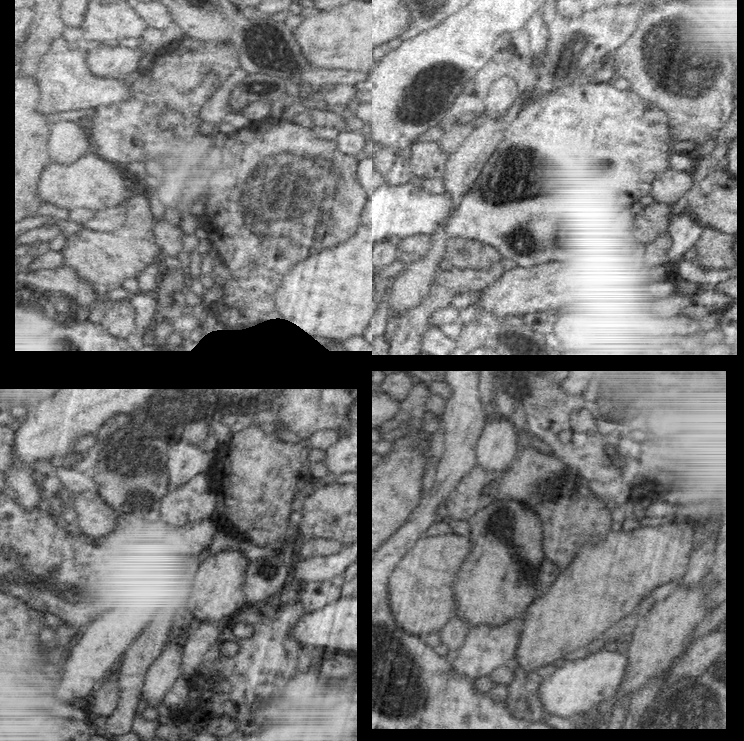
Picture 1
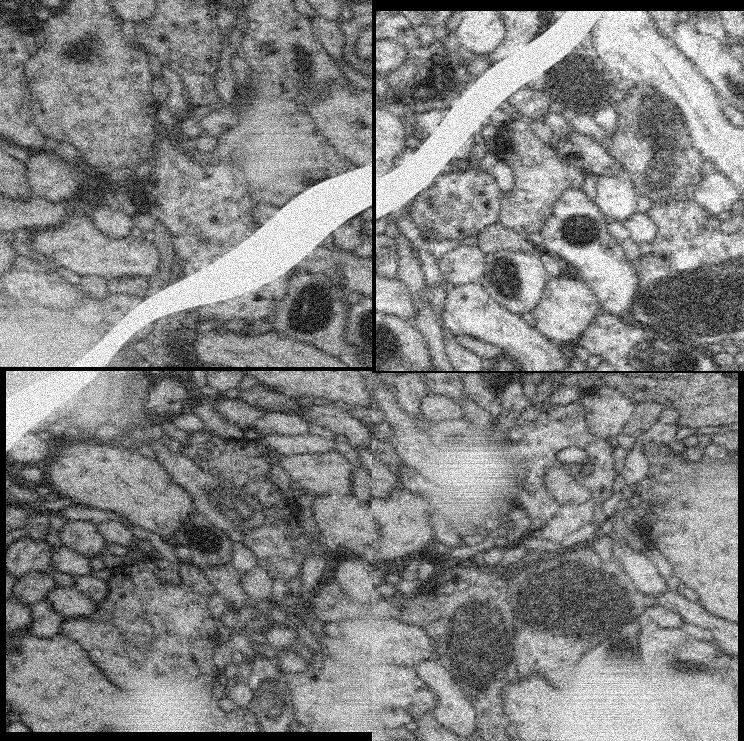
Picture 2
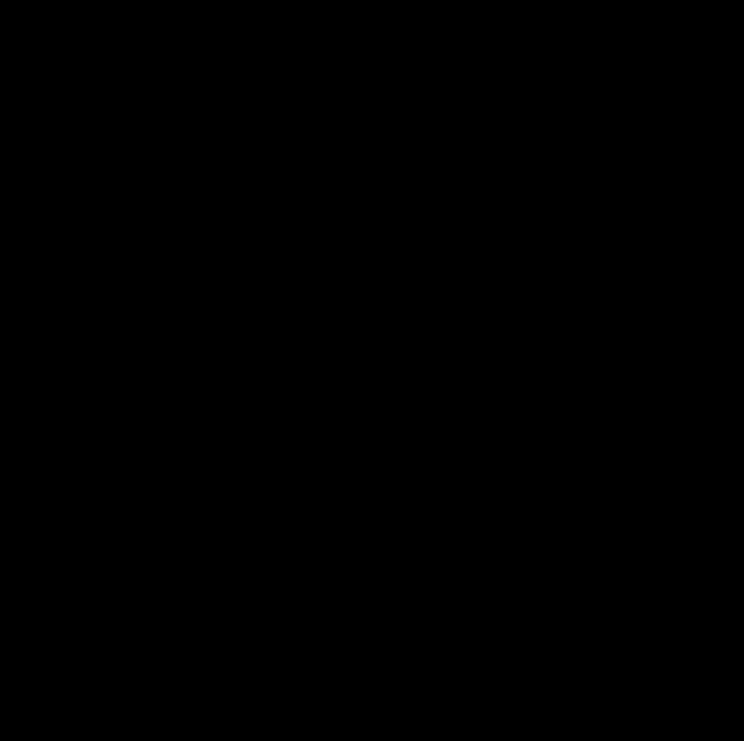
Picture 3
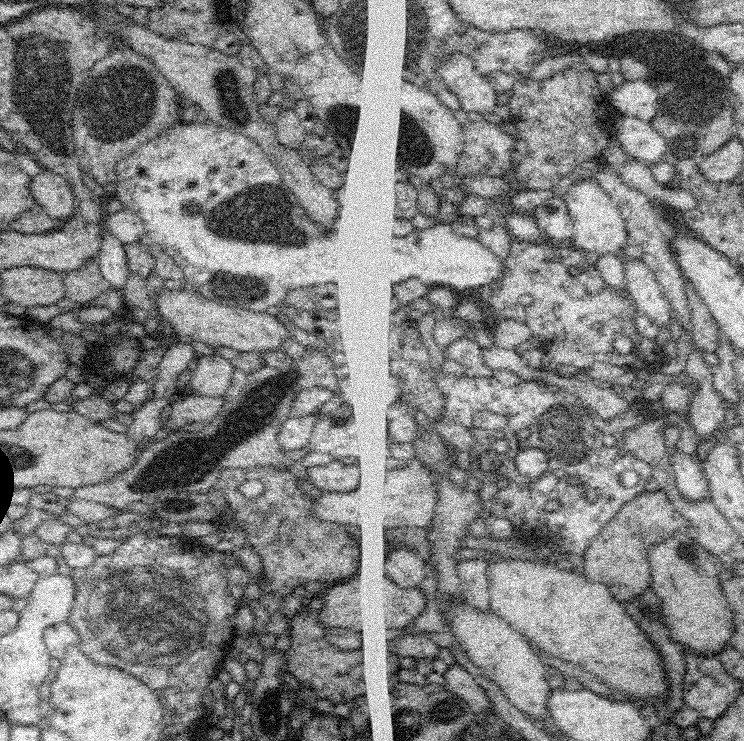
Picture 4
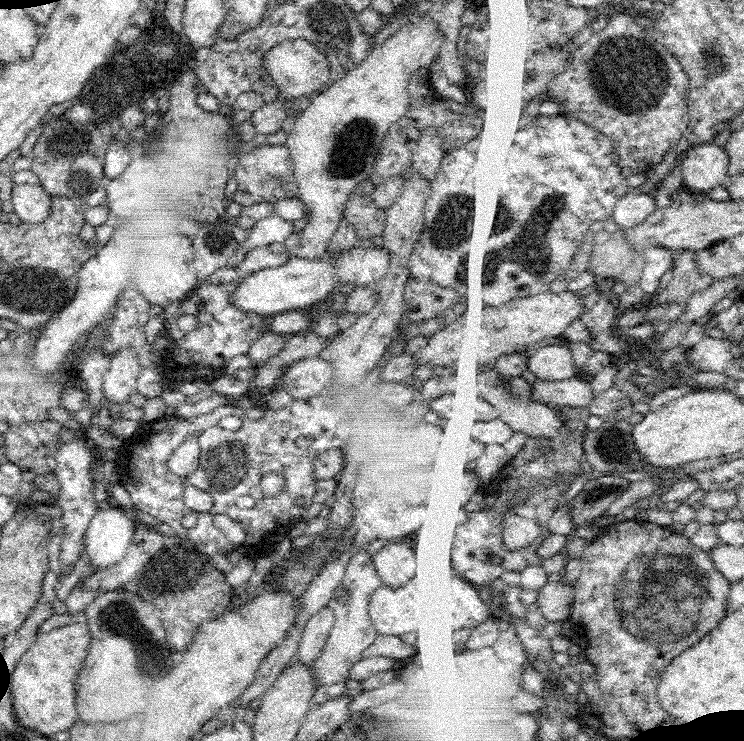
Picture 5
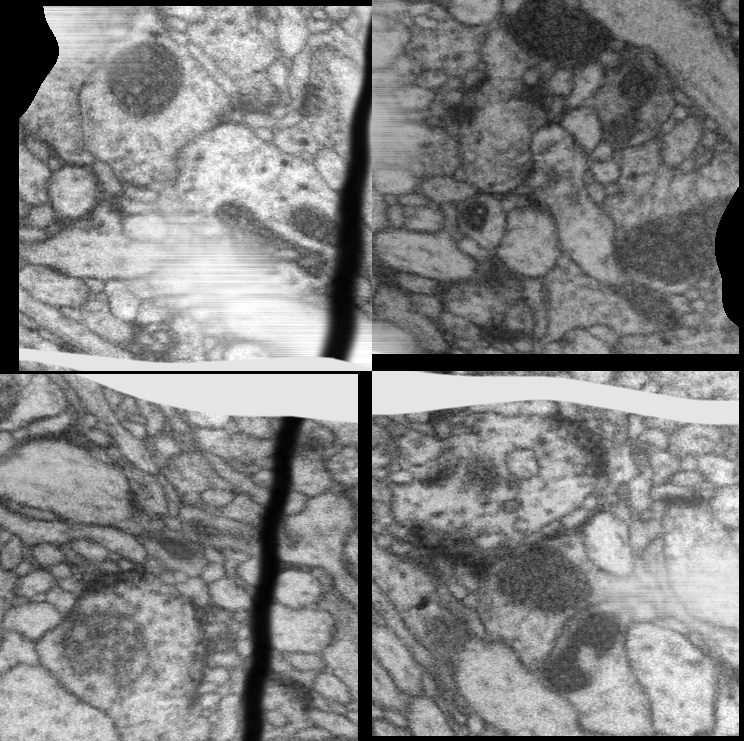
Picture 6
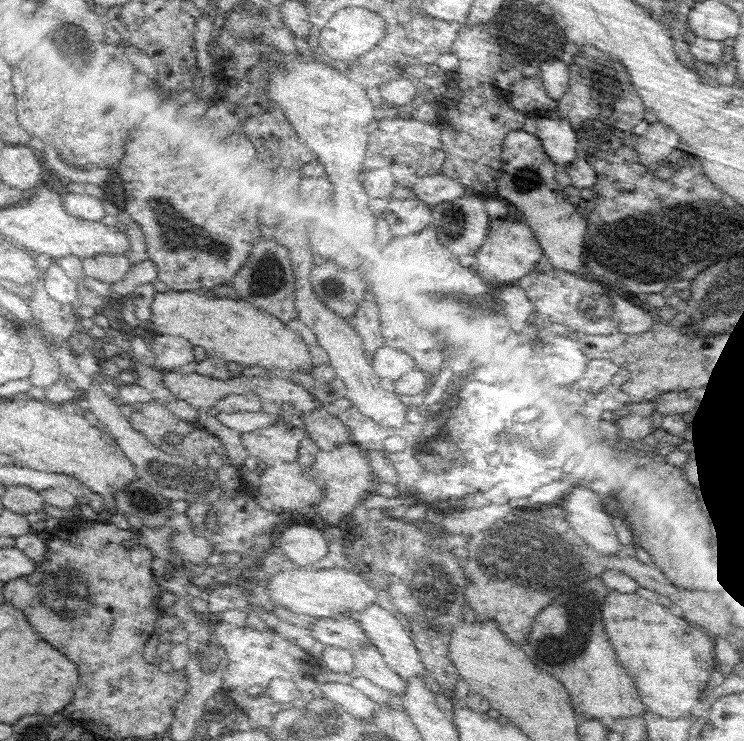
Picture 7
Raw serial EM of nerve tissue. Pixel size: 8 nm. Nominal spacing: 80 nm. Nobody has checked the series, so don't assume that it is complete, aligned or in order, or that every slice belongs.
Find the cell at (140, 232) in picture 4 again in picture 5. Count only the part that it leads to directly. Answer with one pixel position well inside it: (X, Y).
(632, 209)

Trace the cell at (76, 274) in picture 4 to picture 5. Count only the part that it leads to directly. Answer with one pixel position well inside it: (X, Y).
(686, 280)

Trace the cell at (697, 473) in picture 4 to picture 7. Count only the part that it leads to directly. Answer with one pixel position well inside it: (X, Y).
(584, 511)

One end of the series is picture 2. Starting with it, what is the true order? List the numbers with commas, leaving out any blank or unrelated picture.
2, 7, 6, 5, 1, 4

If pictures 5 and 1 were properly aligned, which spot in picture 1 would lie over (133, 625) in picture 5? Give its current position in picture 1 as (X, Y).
(512, 543)

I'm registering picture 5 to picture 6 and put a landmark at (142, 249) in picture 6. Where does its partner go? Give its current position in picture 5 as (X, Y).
(633, 230)

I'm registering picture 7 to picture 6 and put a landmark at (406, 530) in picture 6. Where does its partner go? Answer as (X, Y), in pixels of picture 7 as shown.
(397, 496)

